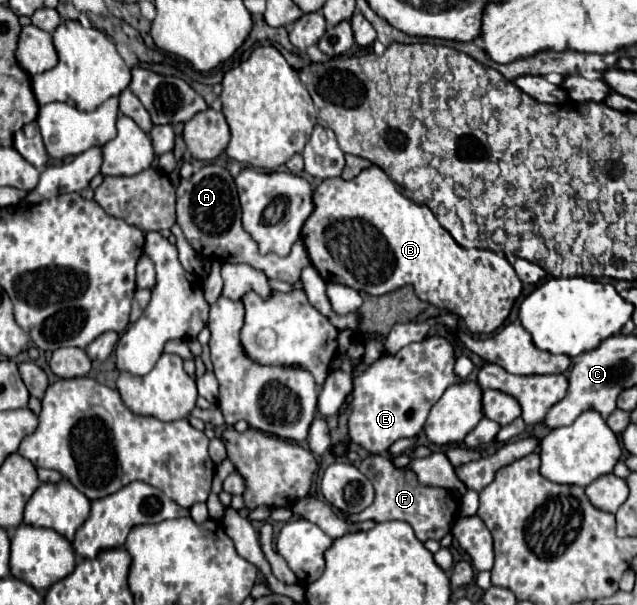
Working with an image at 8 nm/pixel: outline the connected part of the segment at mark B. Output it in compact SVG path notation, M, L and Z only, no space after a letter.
M377 166L349 182L323 180L313 192L313 204L315 210L305 220L301 238L325 282L339 282L373 296L411 284L421 300L457 314L473 334L497 330L523 290L505 256L493 250L461 248L427 206L403 196Z

